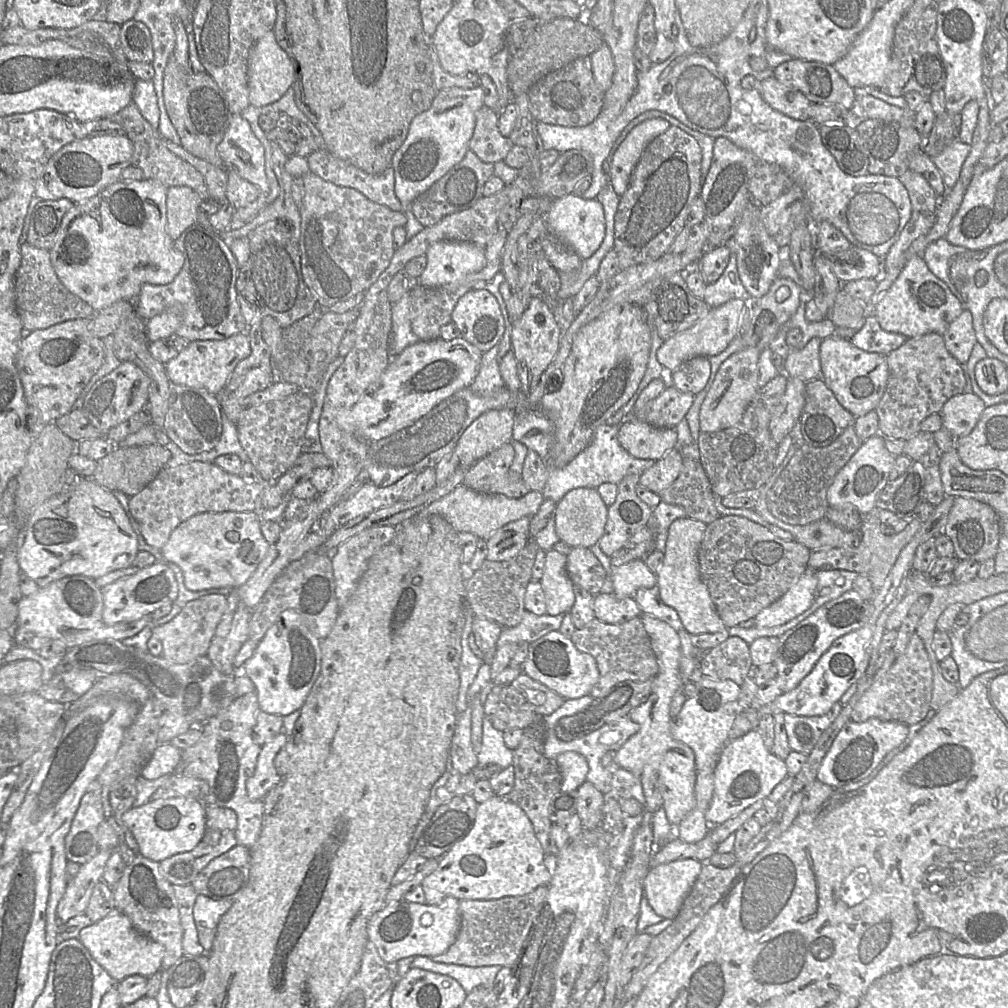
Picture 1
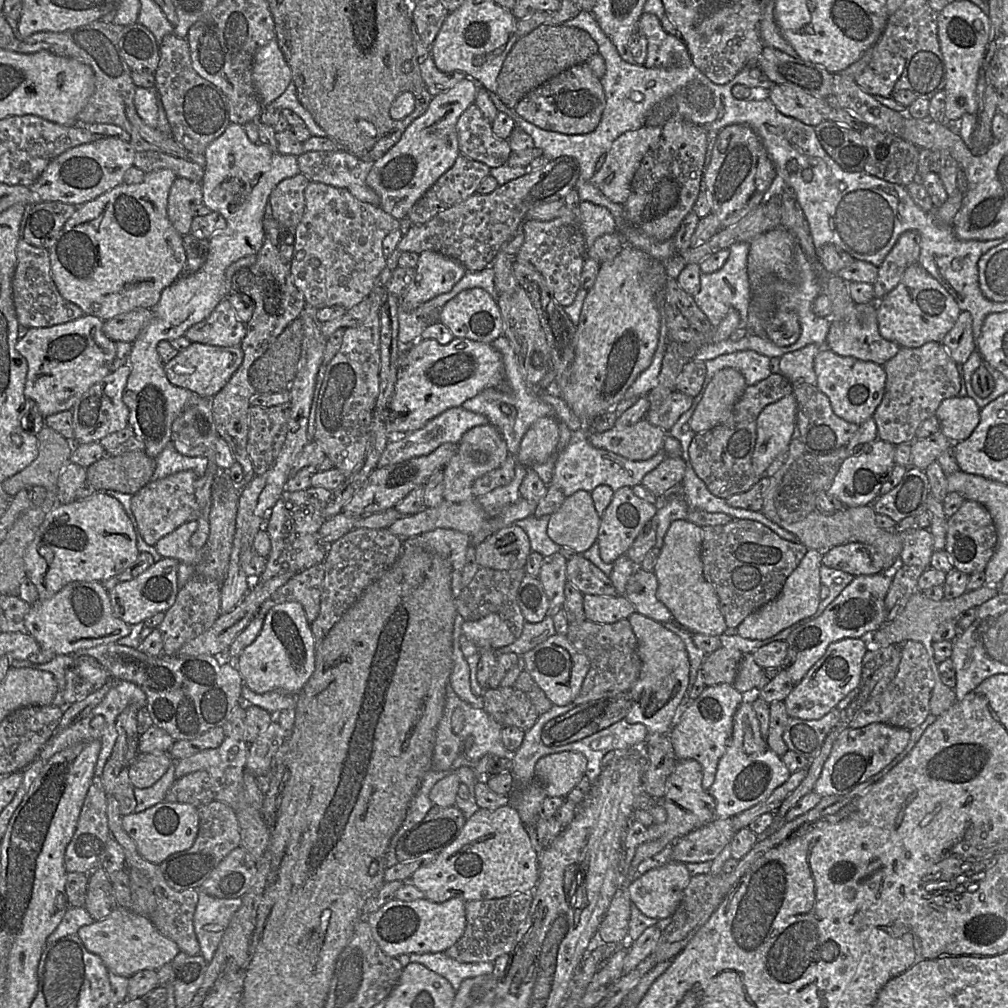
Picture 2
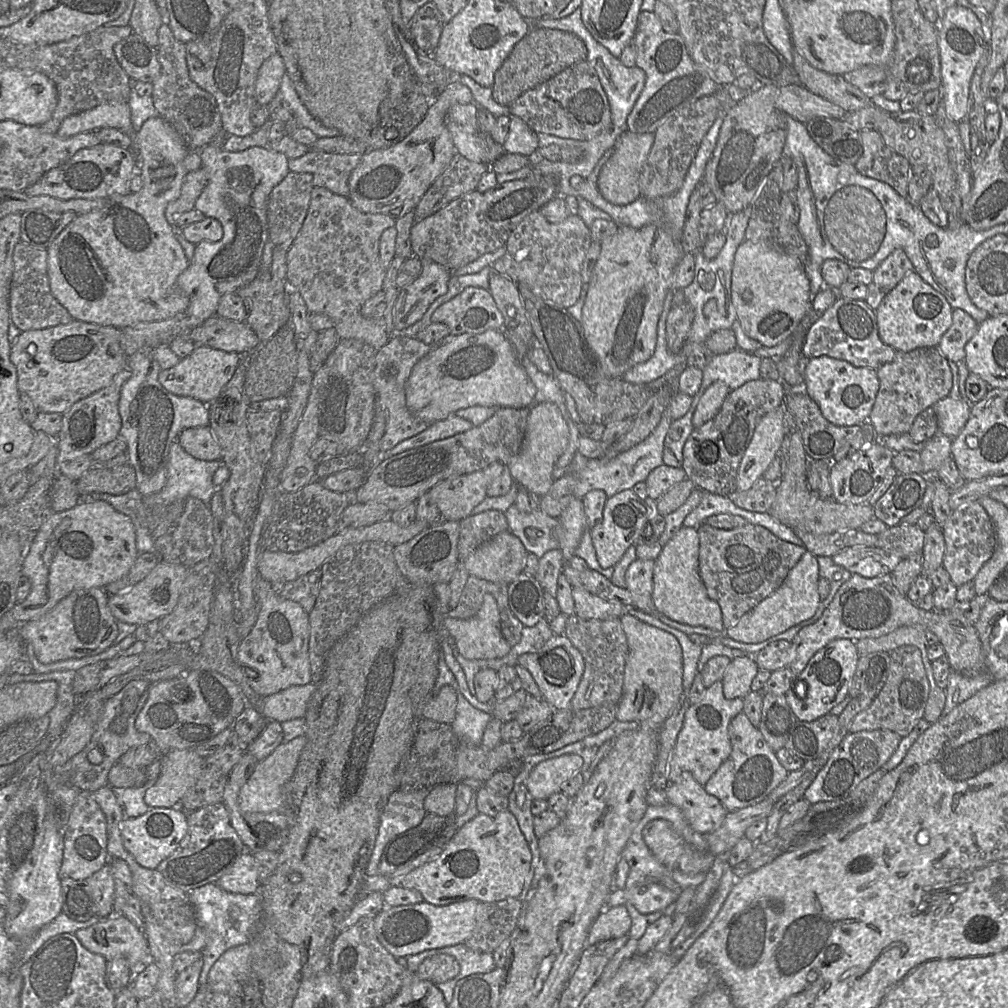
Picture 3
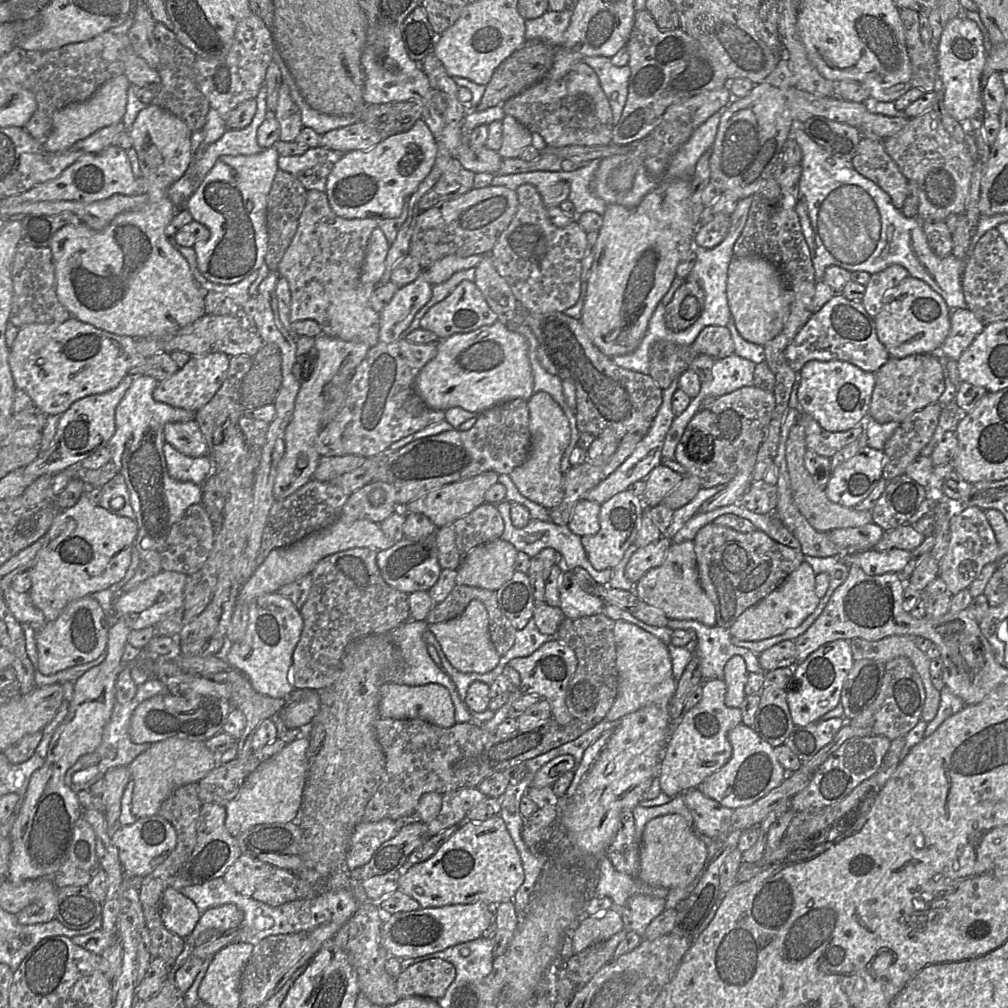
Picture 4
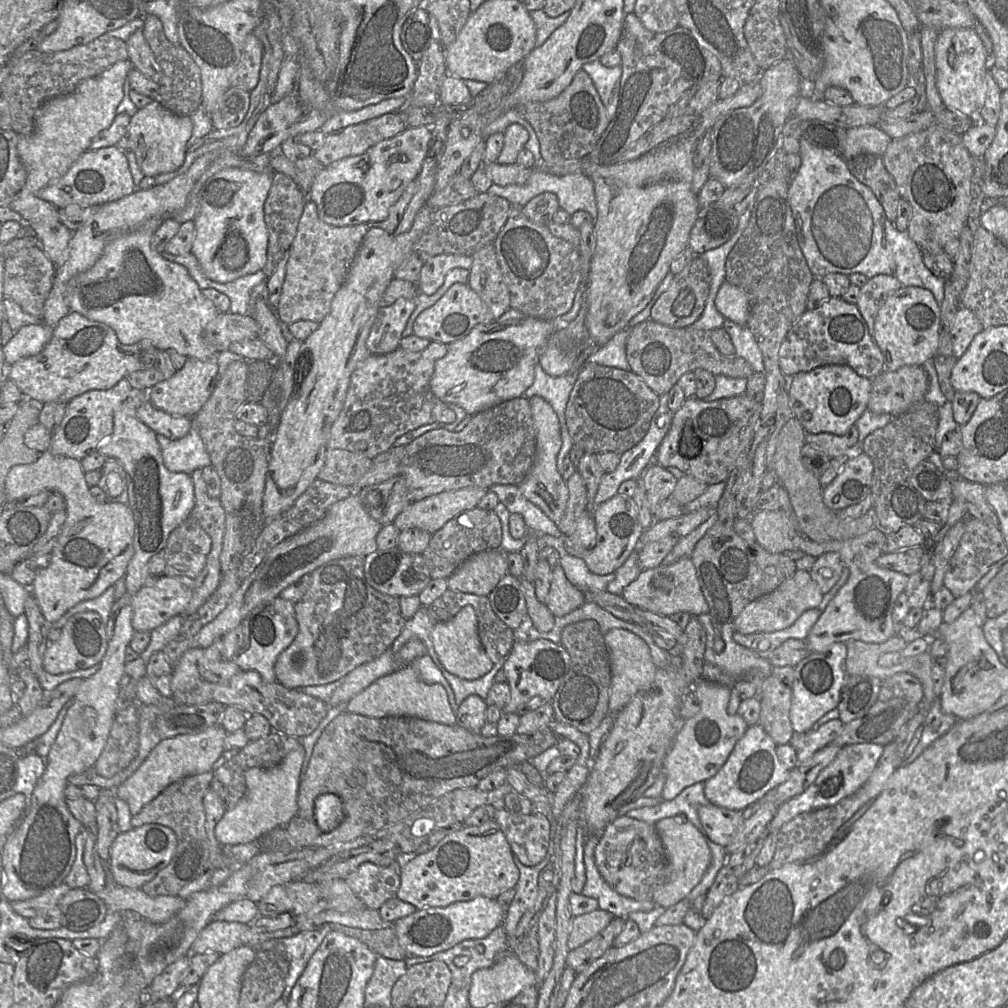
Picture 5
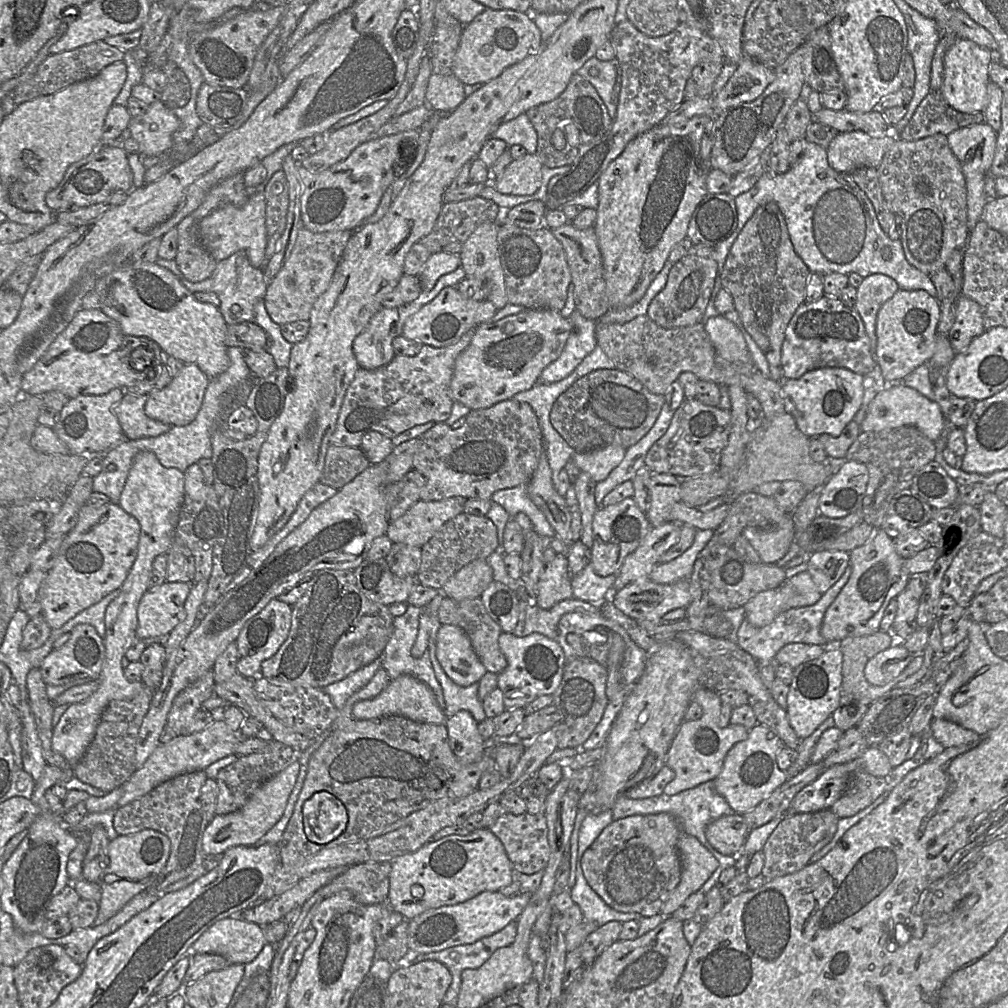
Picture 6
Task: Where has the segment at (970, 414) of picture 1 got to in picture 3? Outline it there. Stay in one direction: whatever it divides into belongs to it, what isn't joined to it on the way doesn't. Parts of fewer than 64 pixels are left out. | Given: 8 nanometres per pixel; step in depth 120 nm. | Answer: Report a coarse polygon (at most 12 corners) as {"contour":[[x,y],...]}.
{"contour":[[945,397],[933,406],[938,433],[955,438],[969,419],[966,398]]}

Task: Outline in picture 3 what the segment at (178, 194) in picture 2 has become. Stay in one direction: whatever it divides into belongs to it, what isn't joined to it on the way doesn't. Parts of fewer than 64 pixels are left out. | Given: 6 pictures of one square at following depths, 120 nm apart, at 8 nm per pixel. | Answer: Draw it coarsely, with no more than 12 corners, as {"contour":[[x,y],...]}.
{"contour":[[205,170],[190,171],[181,192],[165,210],[175,227],[178,218],[194,208],[207,183]]}

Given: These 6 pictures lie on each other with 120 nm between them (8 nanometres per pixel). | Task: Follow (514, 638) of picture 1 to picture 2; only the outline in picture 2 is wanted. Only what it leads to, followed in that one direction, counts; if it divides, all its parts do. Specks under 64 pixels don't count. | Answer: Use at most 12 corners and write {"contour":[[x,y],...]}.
{"contour":[[552,616],[525,621],[522,634],[495,654],[526,652],[556,634]]}

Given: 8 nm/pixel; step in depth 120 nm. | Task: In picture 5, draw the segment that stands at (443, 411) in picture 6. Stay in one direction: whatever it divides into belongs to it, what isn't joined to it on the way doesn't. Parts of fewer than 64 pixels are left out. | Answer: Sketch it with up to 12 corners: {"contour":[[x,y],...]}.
{"contour":[[447,346],[369,354],[327,449],[372,460],[407,432],[452,423],[430,389]]}

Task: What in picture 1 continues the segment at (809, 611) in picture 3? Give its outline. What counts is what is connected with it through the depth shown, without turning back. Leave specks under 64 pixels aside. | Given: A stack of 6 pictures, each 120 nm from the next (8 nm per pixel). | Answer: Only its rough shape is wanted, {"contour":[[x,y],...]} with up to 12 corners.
{"contour":[[807,568],[781,598],[757,614],[754,627],[780,626],[812,605],[815,571]]}

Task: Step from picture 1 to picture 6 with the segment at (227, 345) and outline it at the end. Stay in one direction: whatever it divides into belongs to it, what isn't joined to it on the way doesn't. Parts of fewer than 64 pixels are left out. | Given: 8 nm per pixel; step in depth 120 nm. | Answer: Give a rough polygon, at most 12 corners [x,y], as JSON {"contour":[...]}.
{"contour":[[196,364],[147,396],[145,413],[170,426],[196,418],[210,379]]}

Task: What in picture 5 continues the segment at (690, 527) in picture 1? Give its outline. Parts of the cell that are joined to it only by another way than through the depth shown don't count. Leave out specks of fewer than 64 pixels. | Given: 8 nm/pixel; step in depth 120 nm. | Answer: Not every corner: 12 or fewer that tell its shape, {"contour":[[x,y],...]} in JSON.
{"contour":[[691,557],[642,570],[623,590],[670,617],[709,611]]}

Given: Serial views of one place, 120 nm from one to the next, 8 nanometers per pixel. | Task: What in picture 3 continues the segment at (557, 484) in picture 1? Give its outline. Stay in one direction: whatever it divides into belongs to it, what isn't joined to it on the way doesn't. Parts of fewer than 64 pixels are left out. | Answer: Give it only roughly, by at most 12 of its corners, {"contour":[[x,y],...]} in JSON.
{"contour":[[667,408],[651,435],[612,459],[576,452],[574,496],[609,498],[664,464]]}

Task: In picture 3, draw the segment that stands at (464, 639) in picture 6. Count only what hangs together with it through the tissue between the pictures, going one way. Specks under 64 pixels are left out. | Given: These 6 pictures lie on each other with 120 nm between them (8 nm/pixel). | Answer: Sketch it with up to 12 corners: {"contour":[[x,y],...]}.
{"contour":[[495,598],[442,627],[466,659],[496,659],[511,646]]}

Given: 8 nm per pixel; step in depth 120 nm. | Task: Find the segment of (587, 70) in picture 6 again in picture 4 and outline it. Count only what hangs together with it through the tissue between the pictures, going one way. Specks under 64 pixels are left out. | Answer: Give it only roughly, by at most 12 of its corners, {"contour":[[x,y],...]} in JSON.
{"contour":[[606,56],[582,61],[597,74],[615,125],[627,99],[630,68]]}

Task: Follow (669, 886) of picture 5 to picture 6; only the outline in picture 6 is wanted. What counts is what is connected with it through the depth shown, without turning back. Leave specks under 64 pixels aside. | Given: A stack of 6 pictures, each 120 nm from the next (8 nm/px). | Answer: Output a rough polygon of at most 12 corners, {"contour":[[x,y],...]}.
{"contour":[[681,834],[681,878],[661,908],[670,917],[718,867],[712,853]]}

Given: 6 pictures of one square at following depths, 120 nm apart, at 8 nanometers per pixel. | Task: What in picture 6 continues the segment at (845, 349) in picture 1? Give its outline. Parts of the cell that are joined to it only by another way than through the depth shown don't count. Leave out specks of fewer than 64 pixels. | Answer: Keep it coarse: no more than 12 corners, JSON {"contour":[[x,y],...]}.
{"contour":[[823,367],[781,382],[808,437],[839,436],[862,406],[864,376]]}

